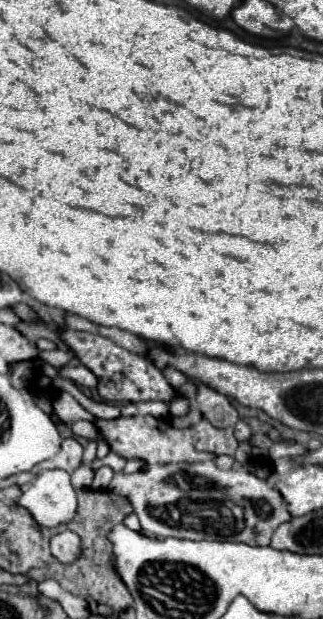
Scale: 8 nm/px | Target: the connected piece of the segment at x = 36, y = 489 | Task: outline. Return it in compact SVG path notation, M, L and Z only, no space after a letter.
M61 469L41 471L35 477L35 481L31 485L27 485L23 495L25 495L25 501L27 501L25 509L33 515L33 519L41 527L55 527L55 525L67 523L67 521L71 521L71 517L75 515L75 509L77 509L77 495L75 495L75 489L71 487L69 473L61 471Z

